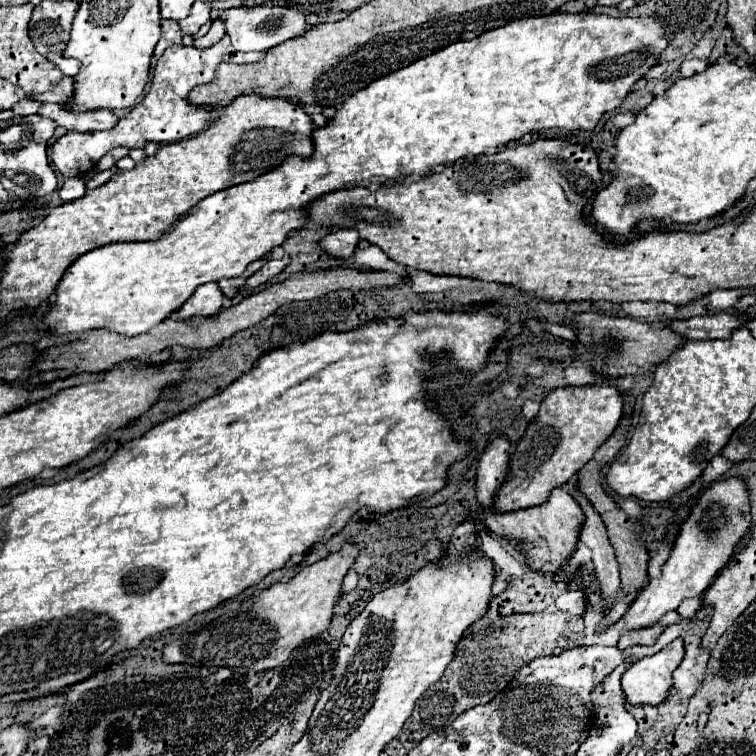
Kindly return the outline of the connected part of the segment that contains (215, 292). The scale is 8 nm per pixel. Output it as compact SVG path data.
M207 283L199 287L199 291L195 291L195 295L187 299L187 303L183 303L183 307L179 309L179 317L181 319L209 317L219 313L221 307L223 307L223 293L219 291L217 283Z

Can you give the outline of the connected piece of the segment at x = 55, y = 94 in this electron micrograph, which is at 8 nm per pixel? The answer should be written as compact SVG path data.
M65 77L59 85L55 85L51 91L37 95L33 99L41 101L41 103L69 103L71 99L71 91L73 91L73 77Z

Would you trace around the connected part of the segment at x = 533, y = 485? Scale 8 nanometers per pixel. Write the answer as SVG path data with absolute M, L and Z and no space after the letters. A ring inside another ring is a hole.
M583 385L553 389L543 401L539 415L529 423L511 457L511 473L497 491L495 507L513 511L545 503L553 487L567 483L615 431L623 415L623 397L613 385Z

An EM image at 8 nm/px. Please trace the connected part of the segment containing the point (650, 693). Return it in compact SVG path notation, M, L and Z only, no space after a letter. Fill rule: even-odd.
M675 639L659 653L635 661L621 677L627 703L659 705L671 689L671 673L681 663L683 653L683 639Z

